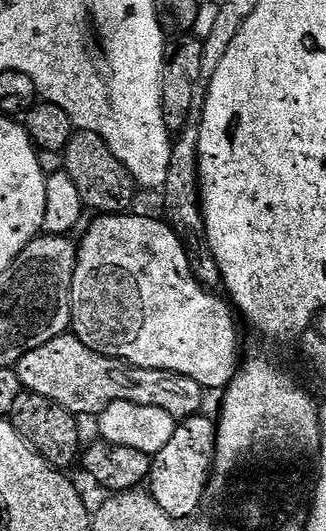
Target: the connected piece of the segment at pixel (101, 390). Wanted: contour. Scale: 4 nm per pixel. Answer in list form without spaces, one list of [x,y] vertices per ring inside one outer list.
[[[72,334],[52,338],[52,342],[44,342],[36,350],[28,350],[24,358],[20,358],[16,371],[25,391],[40,394],[40,398],[48,398],[79,418],[97,417],[112,402],[136,402],[140,406],[156,406],[160,410],[168,410],[175,418],[196,416],[203,411],[202,396],[204,389],[195,380],[181,376],[175,372],[161,372],[151,368],[138,368],[135,364],[127,364],[124,360],[113,360],[104,354],[96,354],[96,350],[88,350],[84,342],[80,342]]]

